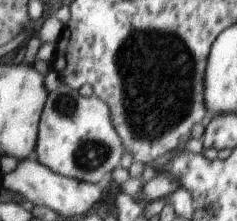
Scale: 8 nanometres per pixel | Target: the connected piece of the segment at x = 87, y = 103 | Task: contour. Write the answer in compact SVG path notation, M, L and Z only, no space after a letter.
M63 83L50 94L43 115L36 157L57 174L78 180L105 185L114 170L122 164L127 152L119 134L112 108L100 96L82 96L78 89Z

